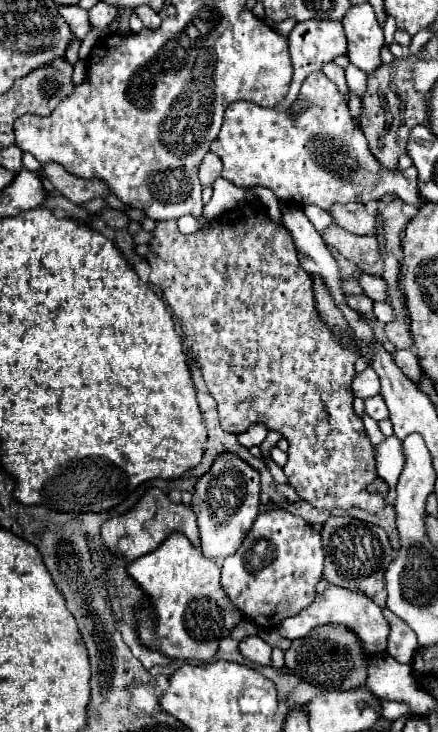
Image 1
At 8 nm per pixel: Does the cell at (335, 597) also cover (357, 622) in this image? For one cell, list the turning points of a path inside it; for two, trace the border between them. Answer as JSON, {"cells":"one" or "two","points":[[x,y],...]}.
{"cells":"one","points":[[343,612]]}

